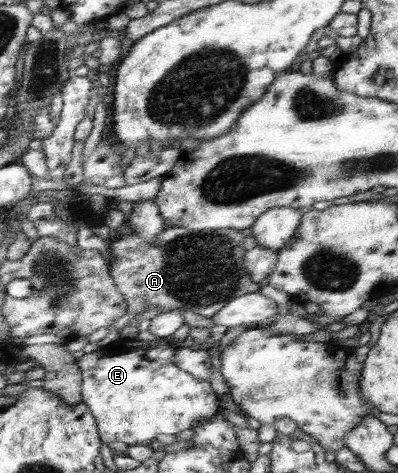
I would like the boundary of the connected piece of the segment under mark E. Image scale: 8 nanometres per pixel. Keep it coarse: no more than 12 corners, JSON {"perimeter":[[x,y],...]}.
{"perimeter":[[119,339],[78,359],[107,445],[149,445],[219,412],[179,341]]}

